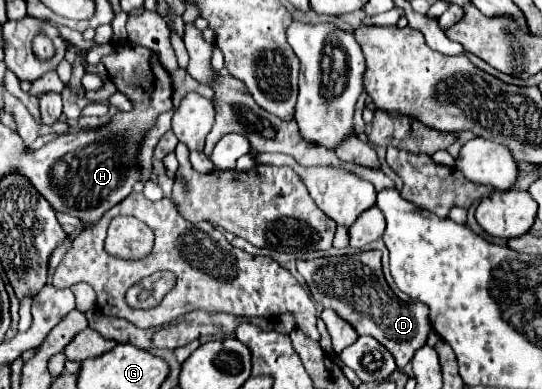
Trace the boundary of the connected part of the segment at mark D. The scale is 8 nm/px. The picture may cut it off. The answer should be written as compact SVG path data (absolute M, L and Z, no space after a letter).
M381 251L297 261L297 271L323 309L333 309L341 319L349 321L359 335L375 337L393 353L397 367L405 367L415 351L425 345L427 333L431 331L429 307L421 303L403 303L395 297L381 271Z

